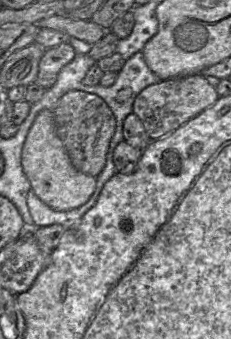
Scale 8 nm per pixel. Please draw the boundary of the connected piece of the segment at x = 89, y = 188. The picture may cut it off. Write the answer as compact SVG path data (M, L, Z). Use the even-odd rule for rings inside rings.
M40 111L26 137L22 150L23 172L37 197L56 211L69 211L85 204L96 188L96 177L78 171L57 135L54 112Z

